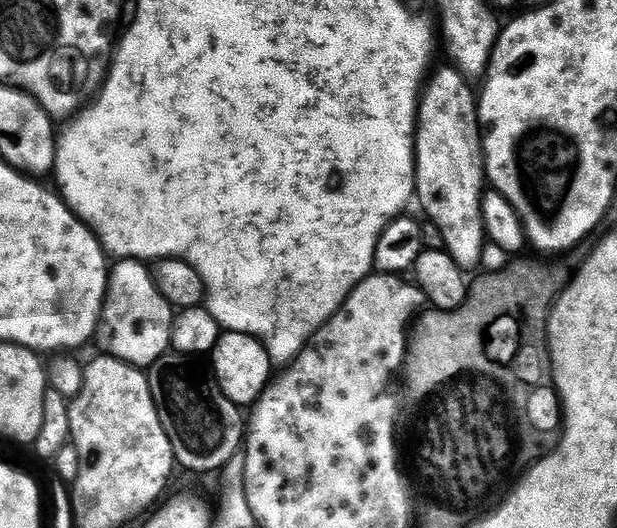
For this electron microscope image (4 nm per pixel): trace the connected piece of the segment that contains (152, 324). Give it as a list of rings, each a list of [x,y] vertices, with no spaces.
[[[118,259],[109,269],[109,285],[105,291],[105,304],[101,307],[99,340],[106,344],[108,355],[149,369],[160,356],[170,351],[173,342],[175,309],[159,294],[152,271],[140,260]]]

